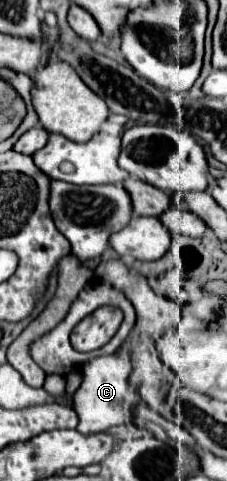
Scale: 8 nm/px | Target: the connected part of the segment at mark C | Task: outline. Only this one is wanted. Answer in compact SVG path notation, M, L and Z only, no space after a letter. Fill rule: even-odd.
M119 351L111 357L95 357L83 365L83 383L75 391L73 405L79 415L77 431L83 435L107 431L111 425L121 425L131 419L131 407L141 403L137 391L127 383L131 373L131 359L127 351Z

